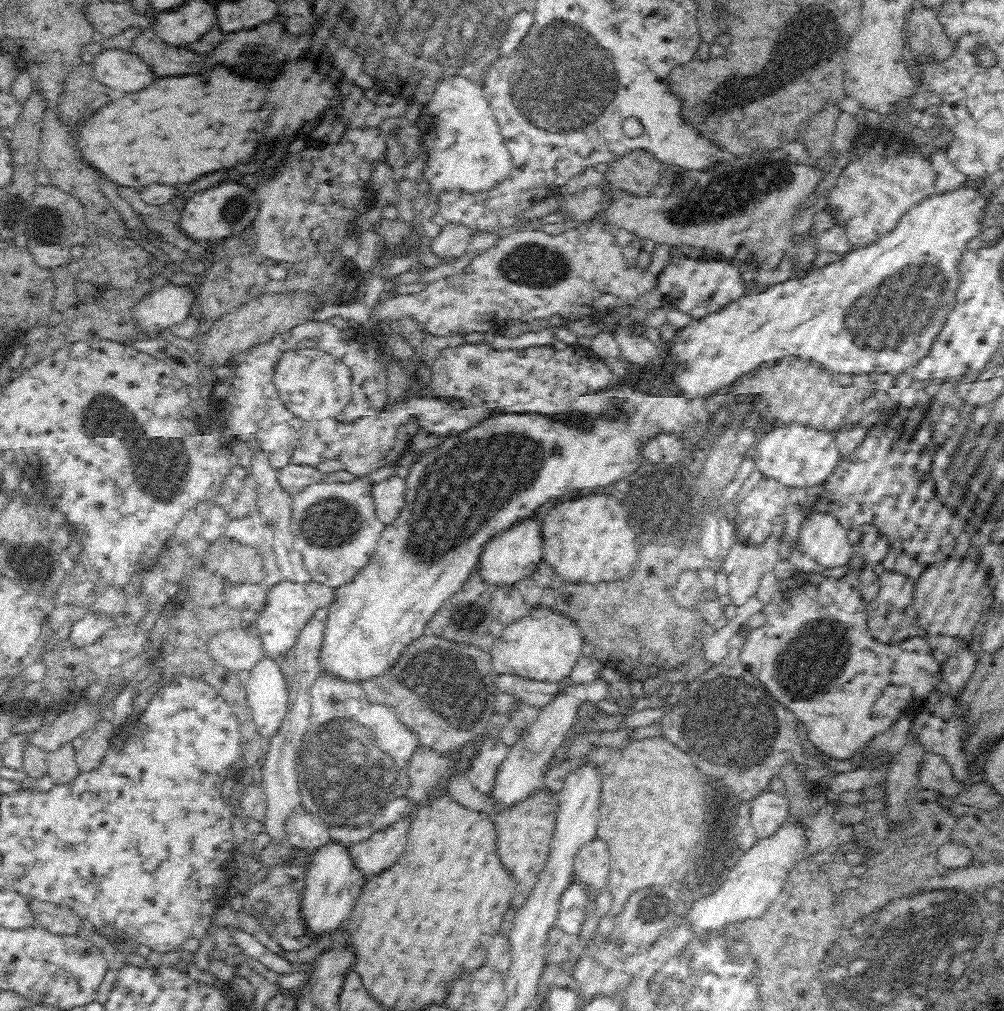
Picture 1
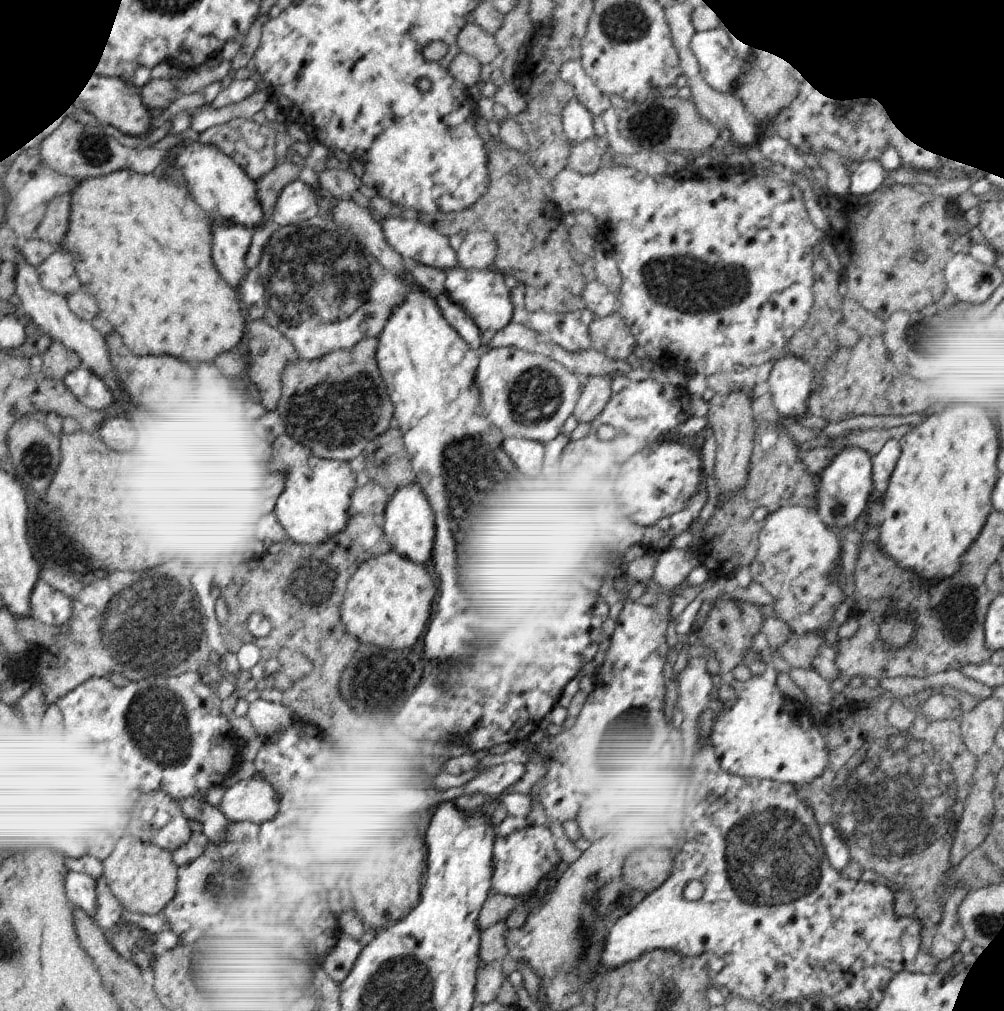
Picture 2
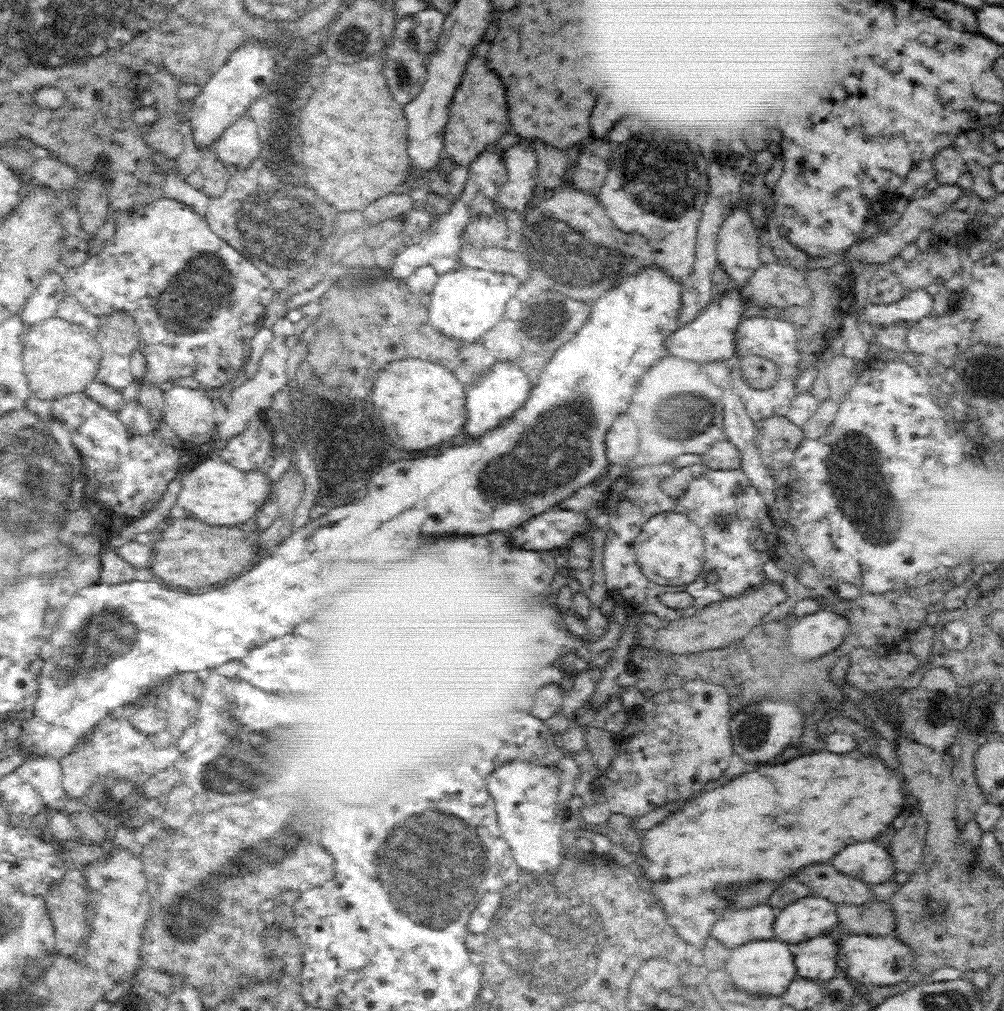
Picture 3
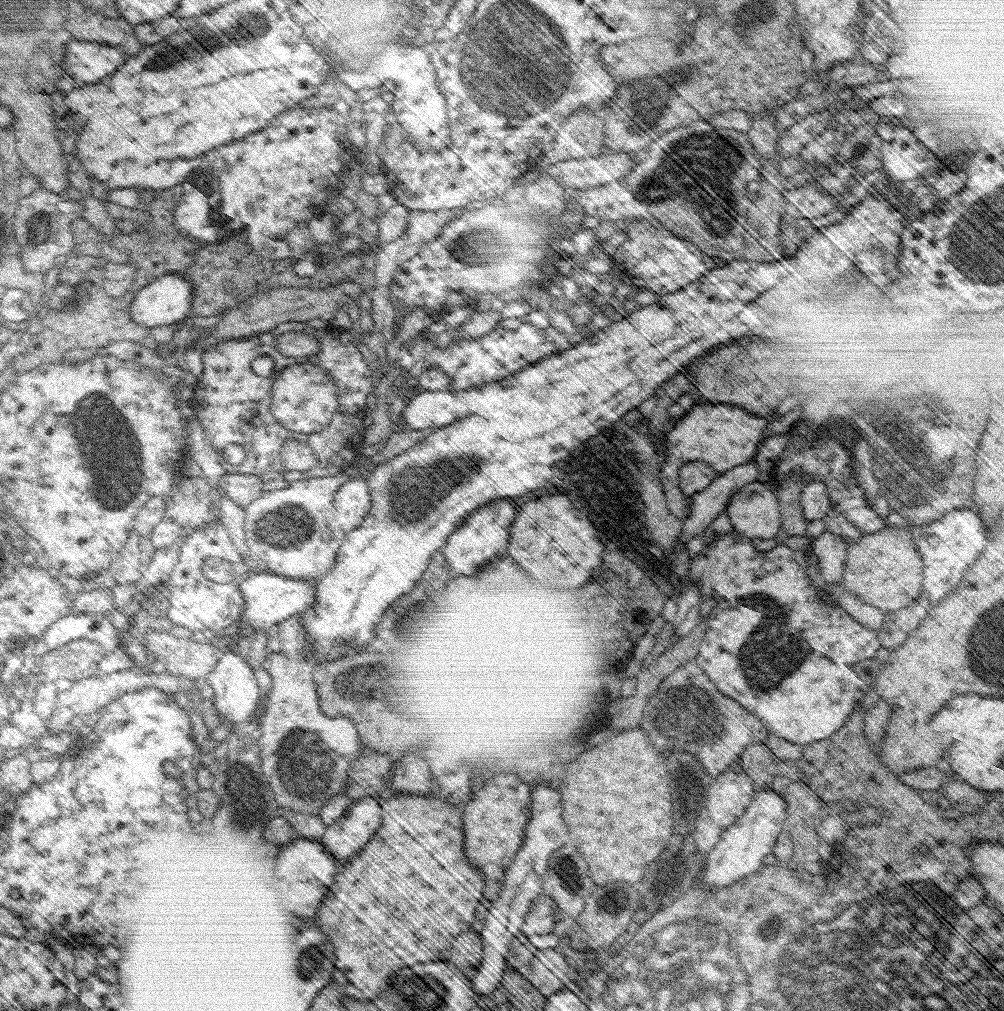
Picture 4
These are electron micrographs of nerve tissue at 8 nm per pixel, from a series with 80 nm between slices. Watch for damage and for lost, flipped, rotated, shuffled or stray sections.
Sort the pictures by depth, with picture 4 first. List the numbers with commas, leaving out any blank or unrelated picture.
4, 3, 1, 2

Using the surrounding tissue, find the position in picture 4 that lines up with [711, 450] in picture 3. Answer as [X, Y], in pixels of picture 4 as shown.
[260, 491]

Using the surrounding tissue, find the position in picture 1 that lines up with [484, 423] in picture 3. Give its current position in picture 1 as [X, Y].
[528, 521]

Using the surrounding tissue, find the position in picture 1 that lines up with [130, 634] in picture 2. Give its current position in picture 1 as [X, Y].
[751, 735]

